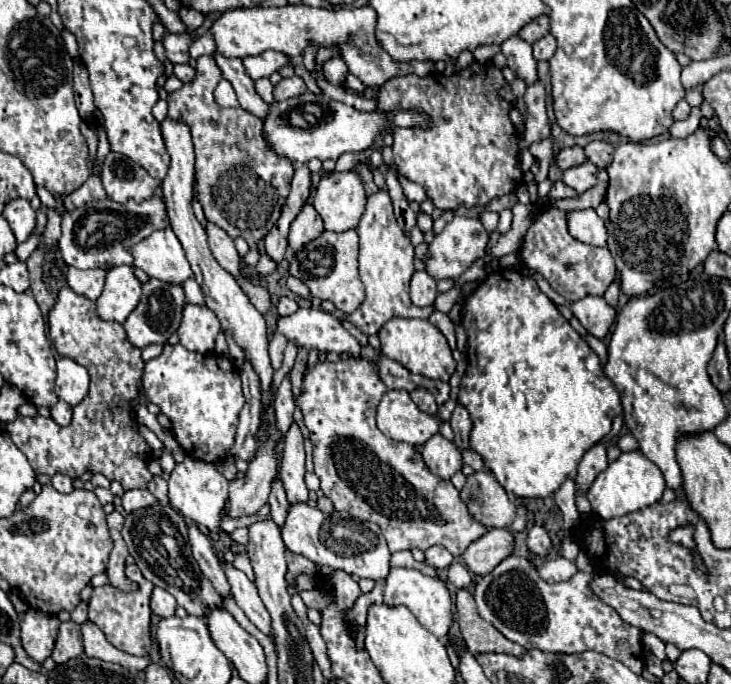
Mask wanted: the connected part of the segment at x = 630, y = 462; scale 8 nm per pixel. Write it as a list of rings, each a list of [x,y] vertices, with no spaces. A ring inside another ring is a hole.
[[[634,450],[634,452],[620,454],[618,460],[608,464],[608,468],[600,472],[592,482],[586,498],[592,506],[592,514],[596,514],[602,520],[610,520],[656,504],[664,490],[666,490],[666,482],[660,468],[648,458],[644,458],[638,450]]]

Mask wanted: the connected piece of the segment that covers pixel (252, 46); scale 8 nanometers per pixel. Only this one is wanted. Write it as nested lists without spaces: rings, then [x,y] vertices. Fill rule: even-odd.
[[[284,6],[284,8],[234,8],[222,12],[210,32],[216,42],[216,52],[226,58],[246,58],[256,56],[266,50],[278,50],[292,58],[300,56],[304,48],[314,42],[316,46],[340,46],[342,58],[350,68],[350,74],[360,78],[366,86],[378,88],[386,82],[386,78],[416,74],[420,78],[430,76],[434,72],[434,64],[430,62],[394,62],[376,42],[374,38],[376,12],[370,6],[362,8],[342,8],[342,10],[326,10],[326,8],[310,8],[310,6]]]

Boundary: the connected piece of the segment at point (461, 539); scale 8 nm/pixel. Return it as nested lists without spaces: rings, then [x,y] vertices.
[[[340,360],[336,364],[318,362],[306,372],[302,396],[296,400],[296,406],[302,410],[304,422],[310,430],[310,440],[314,444],[314,472],[320,478],[320,488],[332,500],[336,510],[344,510],[360,520],[376,522],[388,542],[390,552],[444,546],[452,556],[460,556],[486,532],[486,528],[468,514],[468,508],[460,500],[452,482],[434,476],[412,444],[396,442],[378,430],[376,408],[388,388],[382,384],[378,368],[374,368],[370,360]]]

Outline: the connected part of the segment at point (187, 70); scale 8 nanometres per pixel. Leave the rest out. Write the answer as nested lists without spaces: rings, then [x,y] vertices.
[[[176,64],[174,66],[174,76],[176,78],[180,78],[182,82],[192,82],[192,78],[194,78],[194,68],[190,66],[190,64]]]

